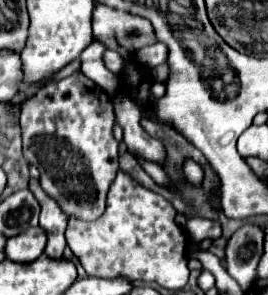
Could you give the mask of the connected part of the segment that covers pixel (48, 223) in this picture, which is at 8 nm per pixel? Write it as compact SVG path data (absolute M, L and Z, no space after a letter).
M37 180L29 182L29 190L37 196L37 200L41 204L39 226L45 228L45 232L49 232L49 248L45 248L45 254L53 256L53 258L61 258L63 250L67 246L67 242L65 242L67 214L59 208L59 204L51 196L45 194L45 190L41 188L41 184Z

